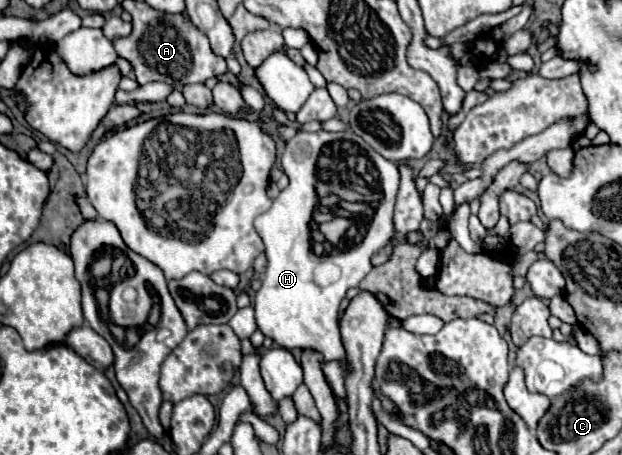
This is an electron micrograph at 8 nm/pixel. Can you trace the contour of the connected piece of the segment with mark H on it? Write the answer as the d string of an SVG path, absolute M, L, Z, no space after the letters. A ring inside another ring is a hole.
M298 132L290 142L286 142L286 150L282 154L282 170L290 178L288 188L284 188L278 198L274 198L272 208L260 214L254 222L260 238L266 244L268 268L262 280L262 288L256 292L256 324L264 336L278 342L282 348L292 350L314 350L322 354L324 362L340 362L344 368L344 376L350 374L350 362L346 358L346 348L342 344L340 326L338 326L338 310L340 302L346 298L350 288L356 288L360 280L374 268L372 258L386 248L394 238L394 200L400 186L400 174L392 160L380 156L370 144L358 138L354 132L334 134L334 132ZM328 142L354 142L358 144L366 156L368 164L374 166L370 176L370 204L374 208L374 216L366 230L366 236L348 250L316 256L310 244L310 220L314 206L318 204L318 194L314 184L316 178L316 162L318 156Z

